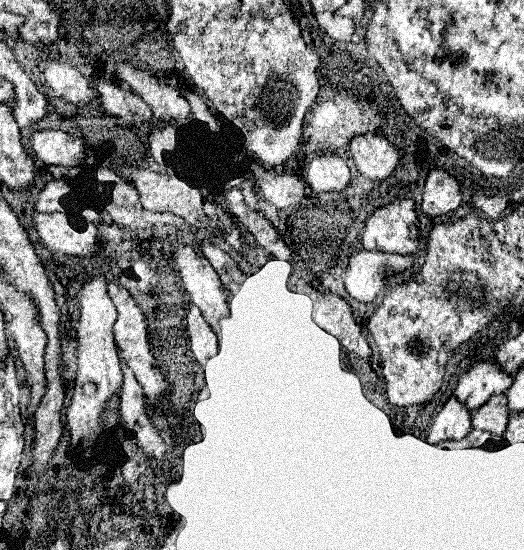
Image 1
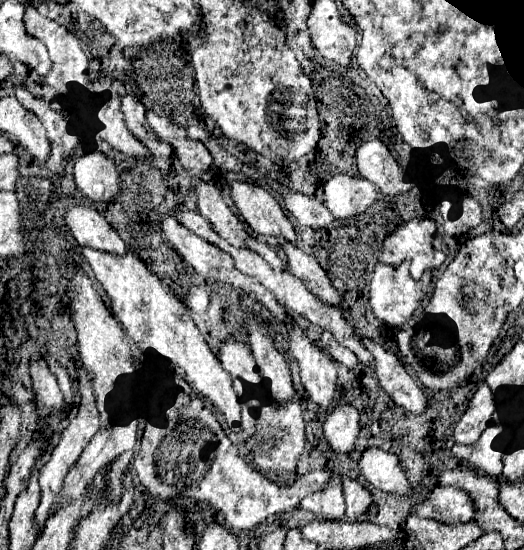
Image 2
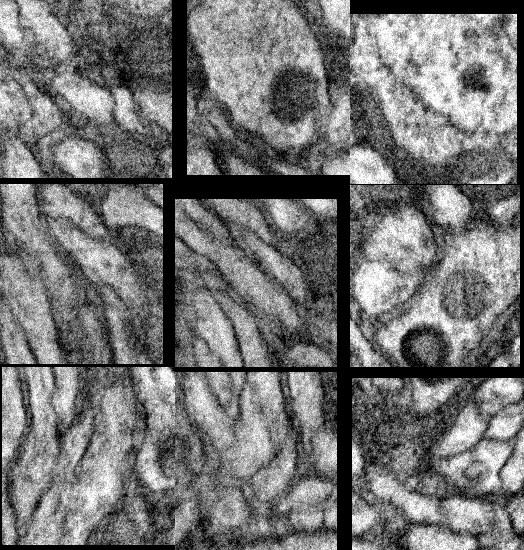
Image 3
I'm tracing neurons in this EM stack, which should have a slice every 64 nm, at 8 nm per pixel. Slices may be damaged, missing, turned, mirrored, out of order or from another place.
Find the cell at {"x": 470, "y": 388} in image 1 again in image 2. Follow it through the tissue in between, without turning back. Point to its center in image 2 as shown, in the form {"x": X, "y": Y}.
{"x": 510, "y": 376}

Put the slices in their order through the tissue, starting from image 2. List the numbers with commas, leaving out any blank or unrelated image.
2, 3, 1

